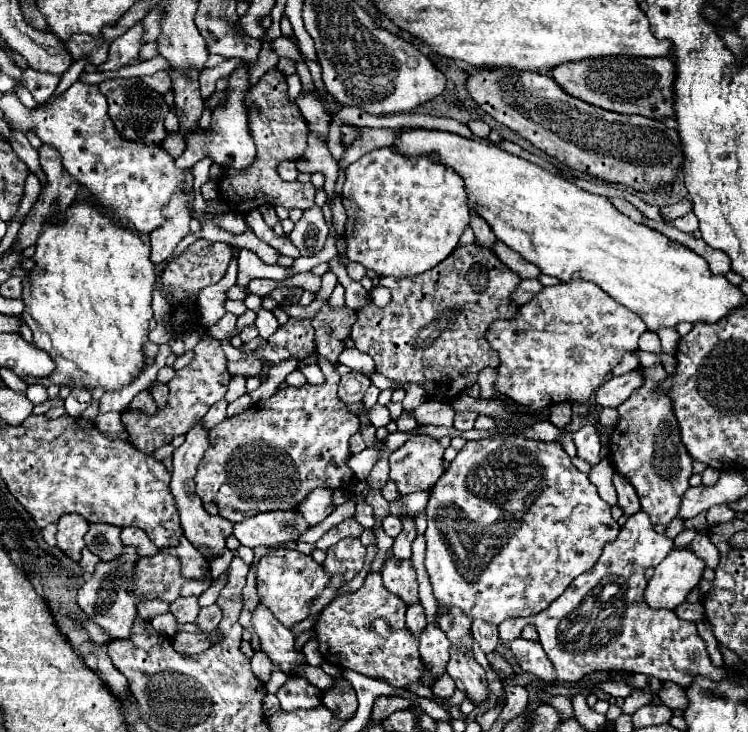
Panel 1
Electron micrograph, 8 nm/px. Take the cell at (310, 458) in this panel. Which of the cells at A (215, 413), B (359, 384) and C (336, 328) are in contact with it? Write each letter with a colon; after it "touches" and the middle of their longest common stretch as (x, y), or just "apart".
A: touches (217, 423)
B: touches (338, 392)
C: touches (326, 359)

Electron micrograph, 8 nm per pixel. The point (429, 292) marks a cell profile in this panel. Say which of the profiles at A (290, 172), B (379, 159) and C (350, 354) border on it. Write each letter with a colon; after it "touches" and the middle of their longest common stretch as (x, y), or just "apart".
A: apart
B: touches (423, 271)
C: touches (368, 355)

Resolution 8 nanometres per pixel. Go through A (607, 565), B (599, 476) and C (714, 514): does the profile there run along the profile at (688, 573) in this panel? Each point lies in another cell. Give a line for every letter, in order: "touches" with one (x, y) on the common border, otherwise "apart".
A: touches (650, 605)
B: apart
C: apart

